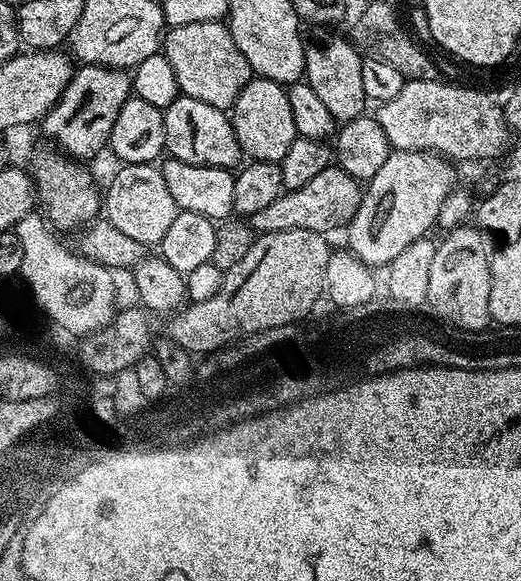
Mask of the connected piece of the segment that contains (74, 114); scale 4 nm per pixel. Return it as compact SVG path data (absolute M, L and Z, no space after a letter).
M82 65L75 68L68 87L60 99L43 116L40 122L42 133L51 137L65 156L86 163L89 157L107 148L112 123L120 115L120 107L132 95L132 77L127 70L109 69L104 65Z

